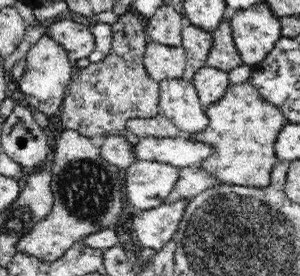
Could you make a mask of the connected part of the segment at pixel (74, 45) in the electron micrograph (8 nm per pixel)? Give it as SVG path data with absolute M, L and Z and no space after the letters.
M82 19L57 21L46 32L66 49L72 62L89 58L96 51L96 40L90 32L90 25Z

